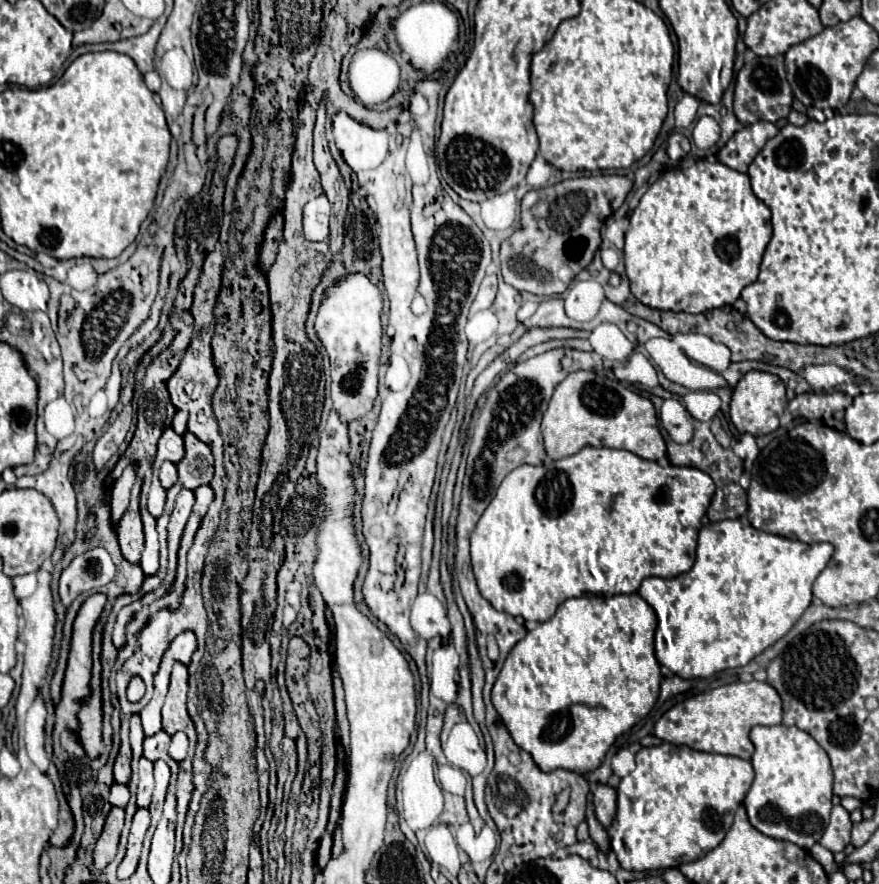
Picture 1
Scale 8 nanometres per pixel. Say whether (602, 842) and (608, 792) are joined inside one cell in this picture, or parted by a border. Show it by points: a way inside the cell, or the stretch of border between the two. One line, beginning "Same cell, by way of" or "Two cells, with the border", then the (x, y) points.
Two cells, with the border (591, 793), (596, 818), (607, 830)

